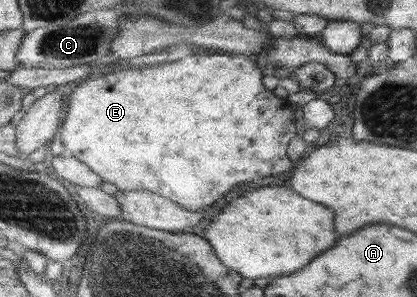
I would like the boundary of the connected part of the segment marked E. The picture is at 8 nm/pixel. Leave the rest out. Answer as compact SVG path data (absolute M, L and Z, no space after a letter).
M211 52L191 55L178 62L133 66L120 72L104 73L68 88L68 112L59 137L67 152L90 166L96 174L104 178L104 181L112 183L119 190L151 190L192 212L204 211L242 182L259 182L261 178L278 176L284 172L292 172L296 168L297 163L292 163L292 160L288 158L290 142L296 136L296 116L292 110L292 103L287 99L278 98L272 90L265 88L262 84L263 76L262 70L256 64L256 59L244 55L213 54Z

